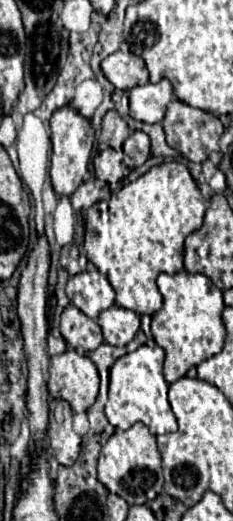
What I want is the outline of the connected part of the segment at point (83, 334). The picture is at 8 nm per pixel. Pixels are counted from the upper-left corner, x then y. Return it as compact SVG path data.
M68 305L62 311L60 317L60 333L66 339L66 343L72 349L78 349L82 353L88 353L92 349L96 349L104 339L102 339L102 329L100 325L86 317L80 309L76 309L74 305Z

